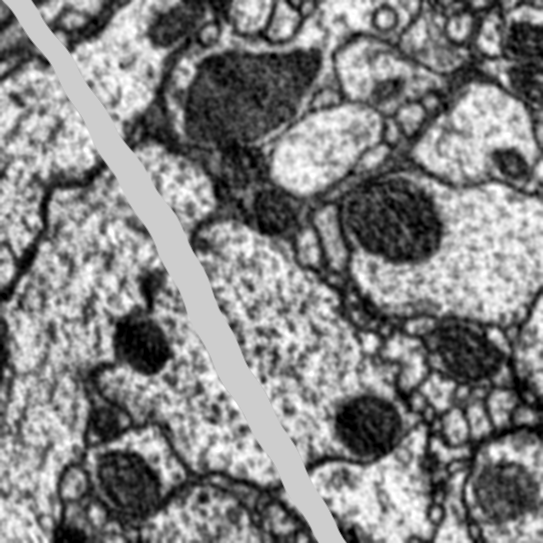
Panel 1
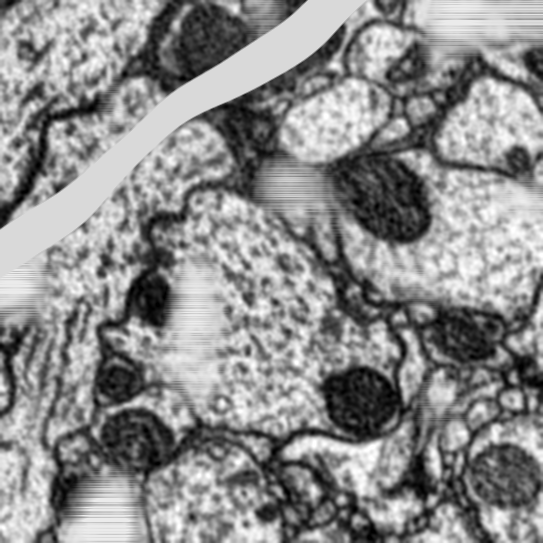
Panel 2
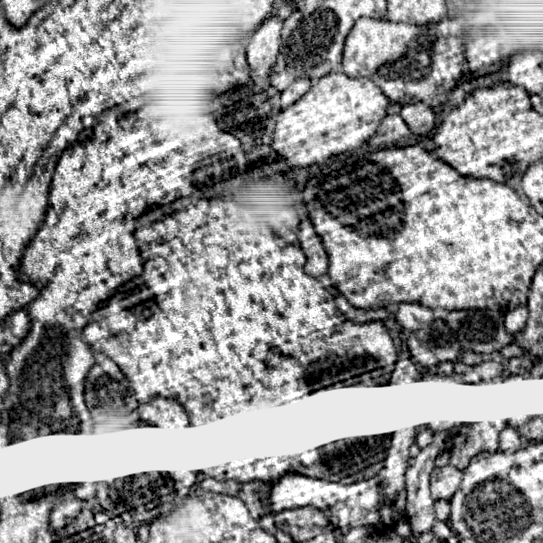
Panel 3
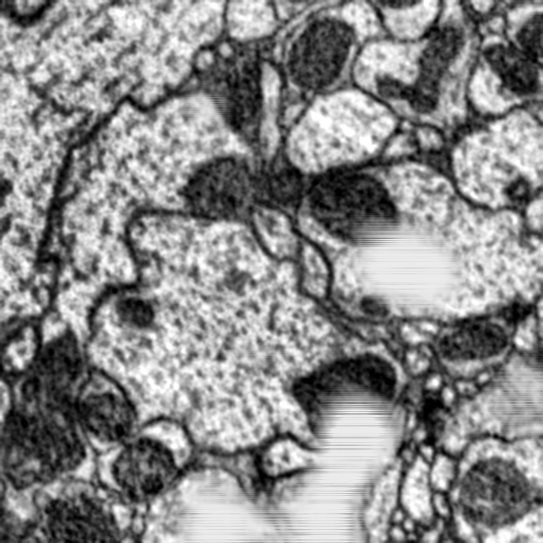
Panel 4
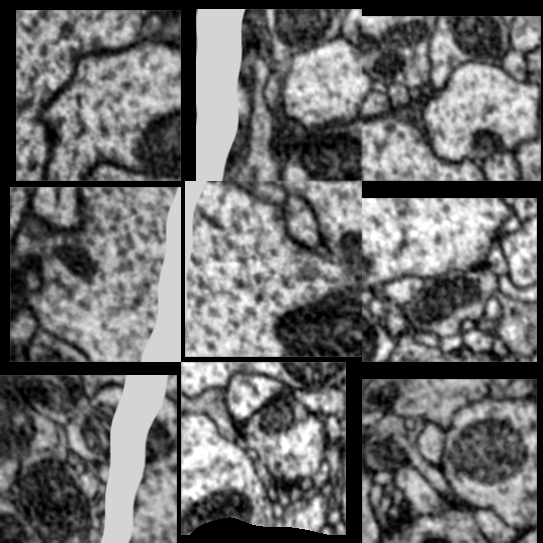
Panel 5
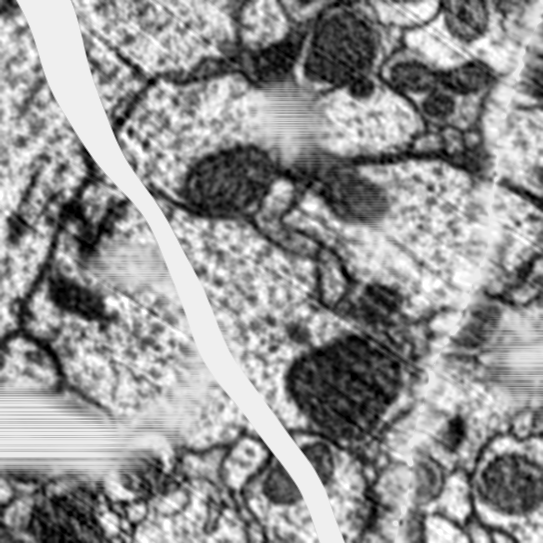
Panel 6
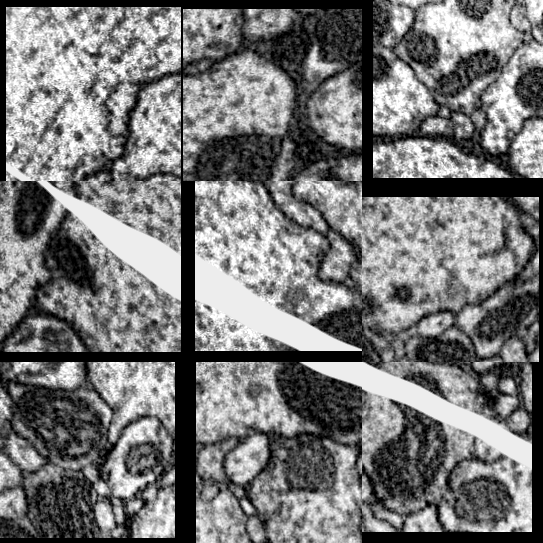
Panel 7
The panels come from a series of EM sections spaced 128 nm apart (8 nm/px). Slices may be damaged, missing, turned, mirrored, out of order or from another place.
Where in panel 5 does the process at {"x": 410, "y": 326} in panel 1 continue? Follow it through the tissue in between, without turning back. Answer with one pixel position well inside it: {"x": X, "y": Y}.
{"x": 400, "y": 291}

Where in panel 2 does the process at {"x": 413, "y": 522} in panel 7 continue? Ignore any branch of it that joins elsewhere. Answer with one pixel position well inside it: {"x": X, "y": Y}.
{"x": 457, "y": 436}

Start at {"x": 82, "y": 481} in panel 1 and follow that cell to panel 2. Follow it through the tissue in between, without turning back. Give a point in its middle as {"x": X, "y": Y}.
{"x": 75, "y": 449}

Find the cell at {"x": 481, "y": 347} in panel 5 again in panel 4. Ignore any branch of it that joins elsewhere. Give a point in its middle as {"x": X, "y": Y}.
{"x": 466, "y": 388}

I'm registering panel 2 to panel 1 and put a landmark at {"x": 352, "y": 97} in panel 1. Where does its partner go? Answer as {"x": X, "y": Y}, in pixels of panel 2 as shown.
{"x": 353, "y": 82}

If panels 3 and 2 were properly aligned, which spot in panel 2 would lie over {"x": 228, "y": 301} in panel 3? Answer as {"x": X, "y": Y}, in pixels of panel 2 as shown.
{"x": 236, "y": 294}

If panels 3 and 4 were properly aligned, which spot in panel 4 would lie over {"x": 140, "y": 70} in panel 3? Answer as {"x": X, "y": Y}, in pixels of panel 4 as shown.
{"x": 142, "y": 83}

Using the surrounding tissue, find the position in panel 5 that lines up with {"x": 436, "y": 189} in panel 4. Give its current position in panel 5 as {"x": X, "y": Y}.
{"x": 403, "y": 146}

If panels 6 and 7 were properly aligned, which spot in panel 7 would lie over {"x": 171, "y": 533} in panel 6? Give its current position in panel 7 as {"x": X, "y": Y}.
{"x": 167, "y": 528}

